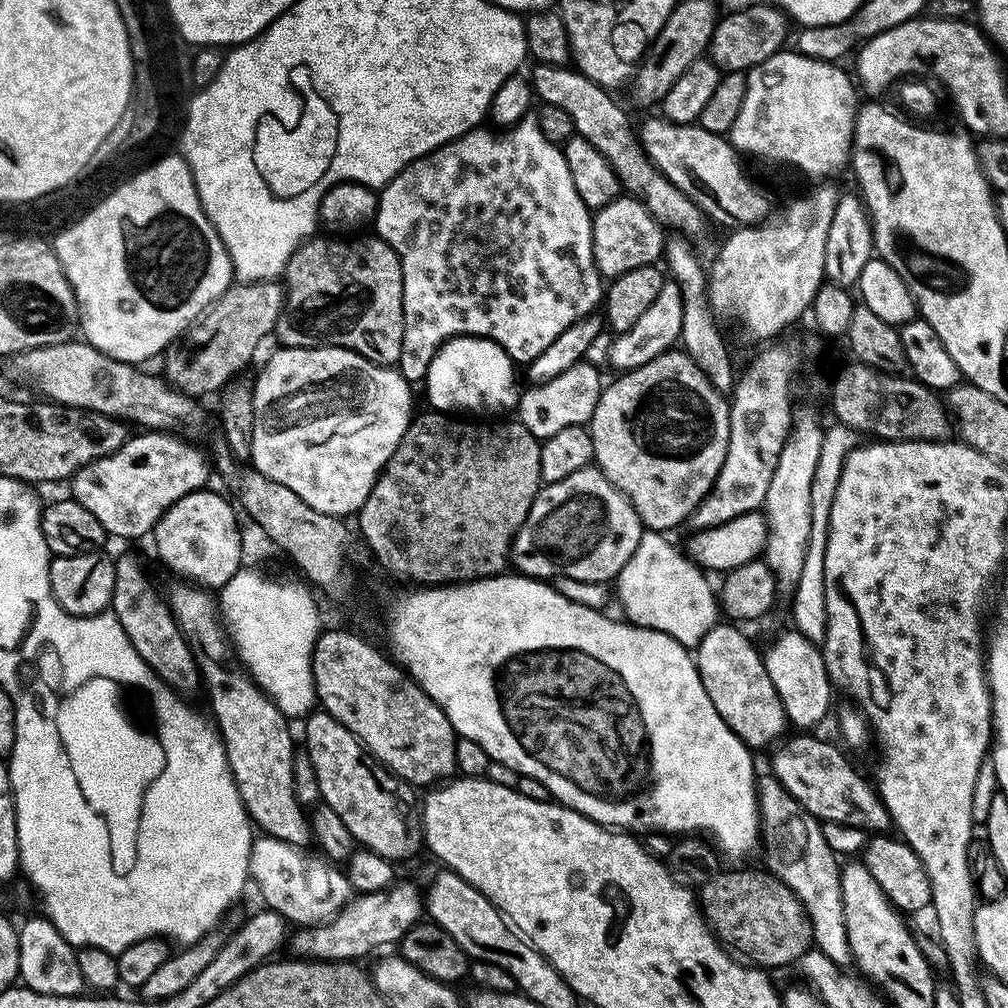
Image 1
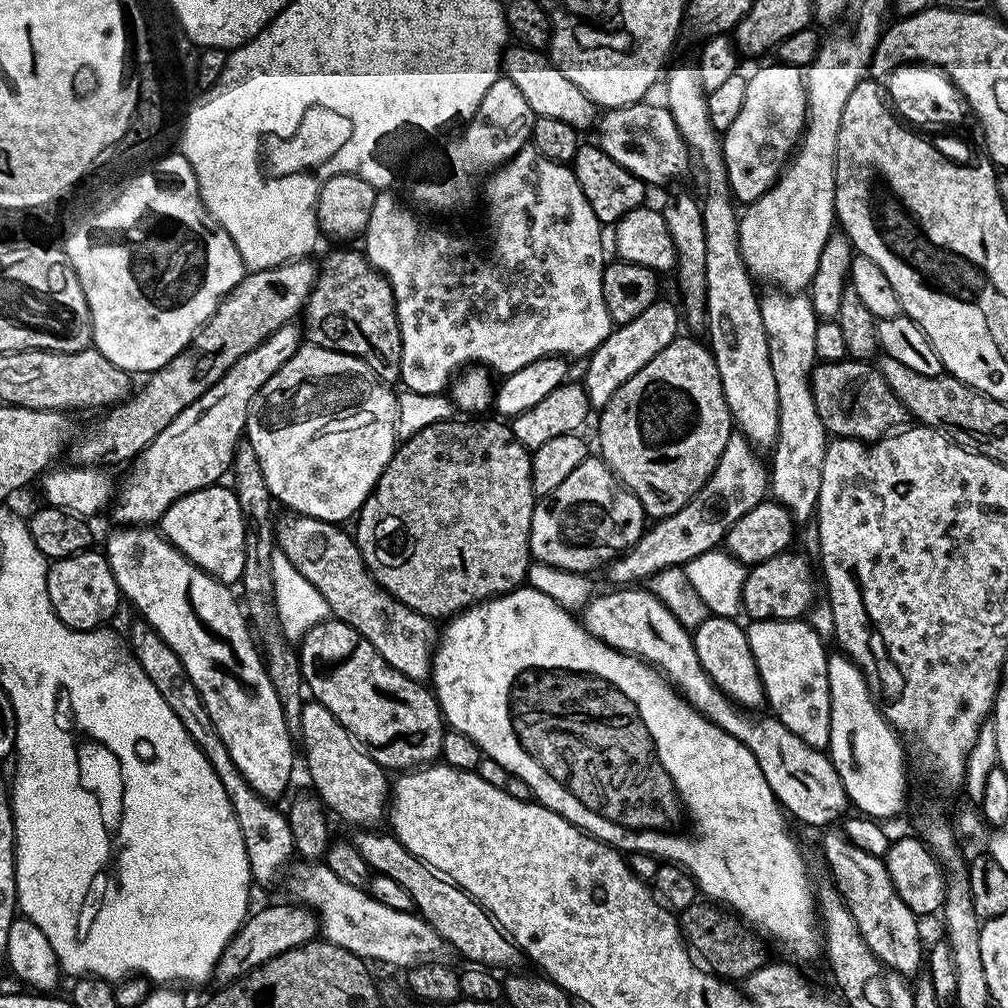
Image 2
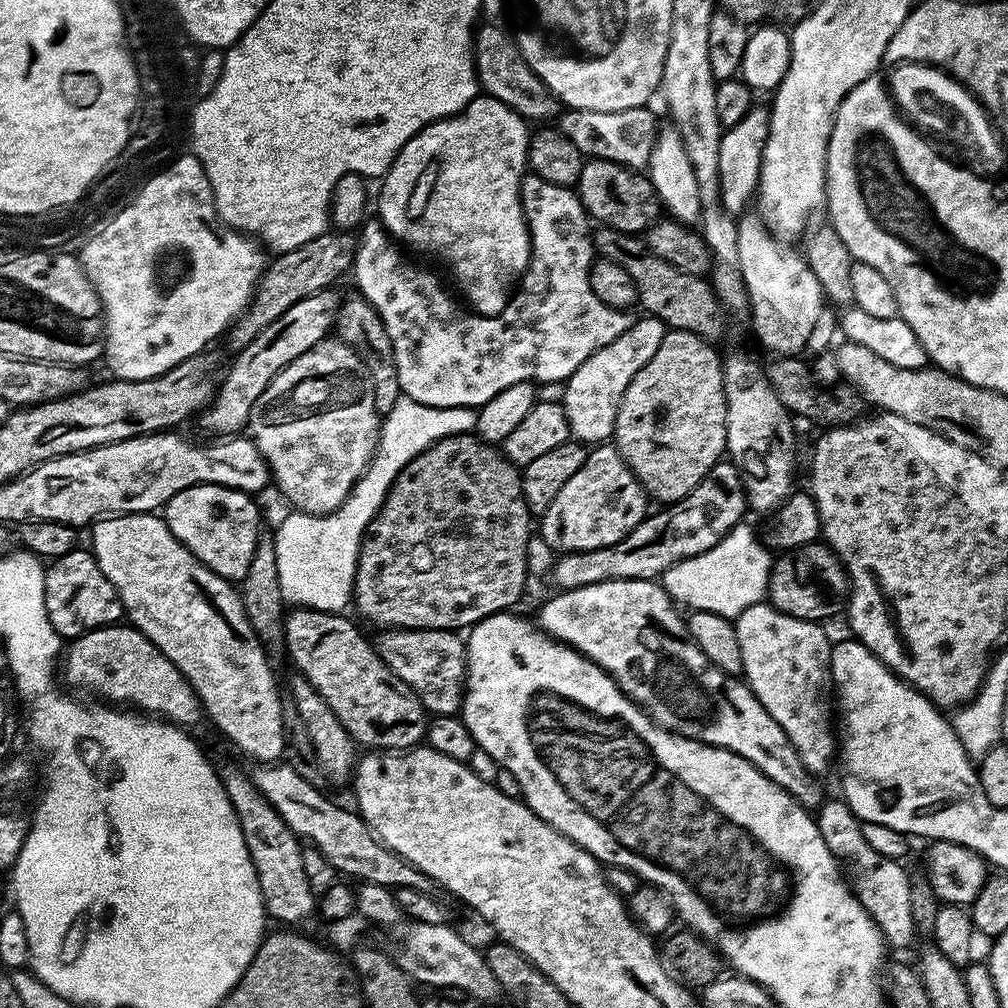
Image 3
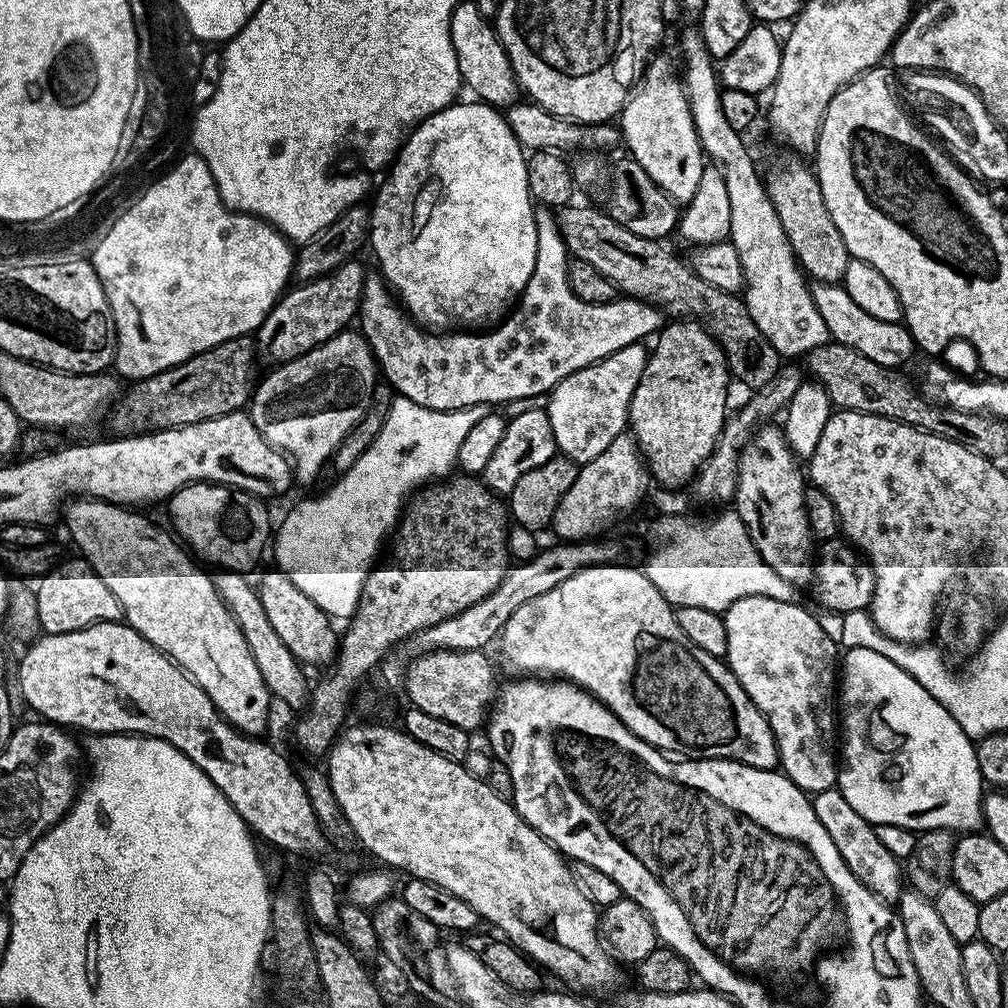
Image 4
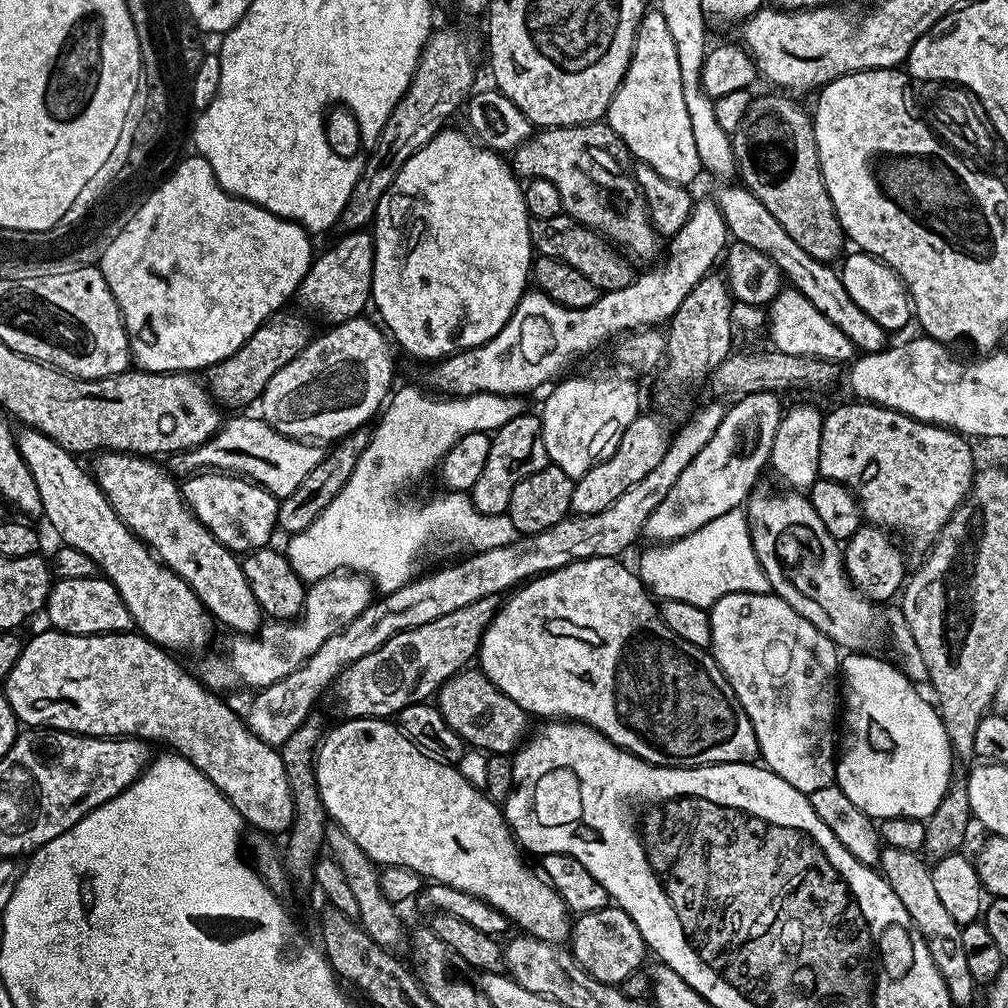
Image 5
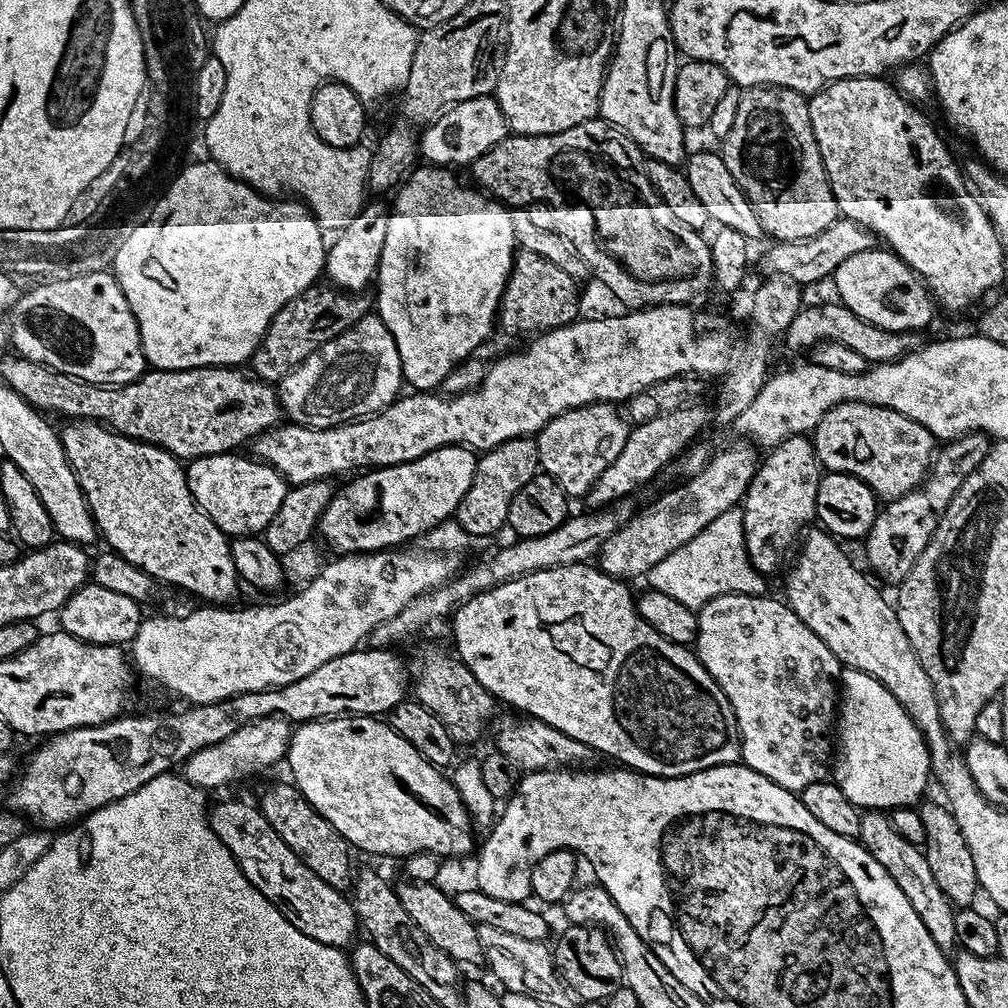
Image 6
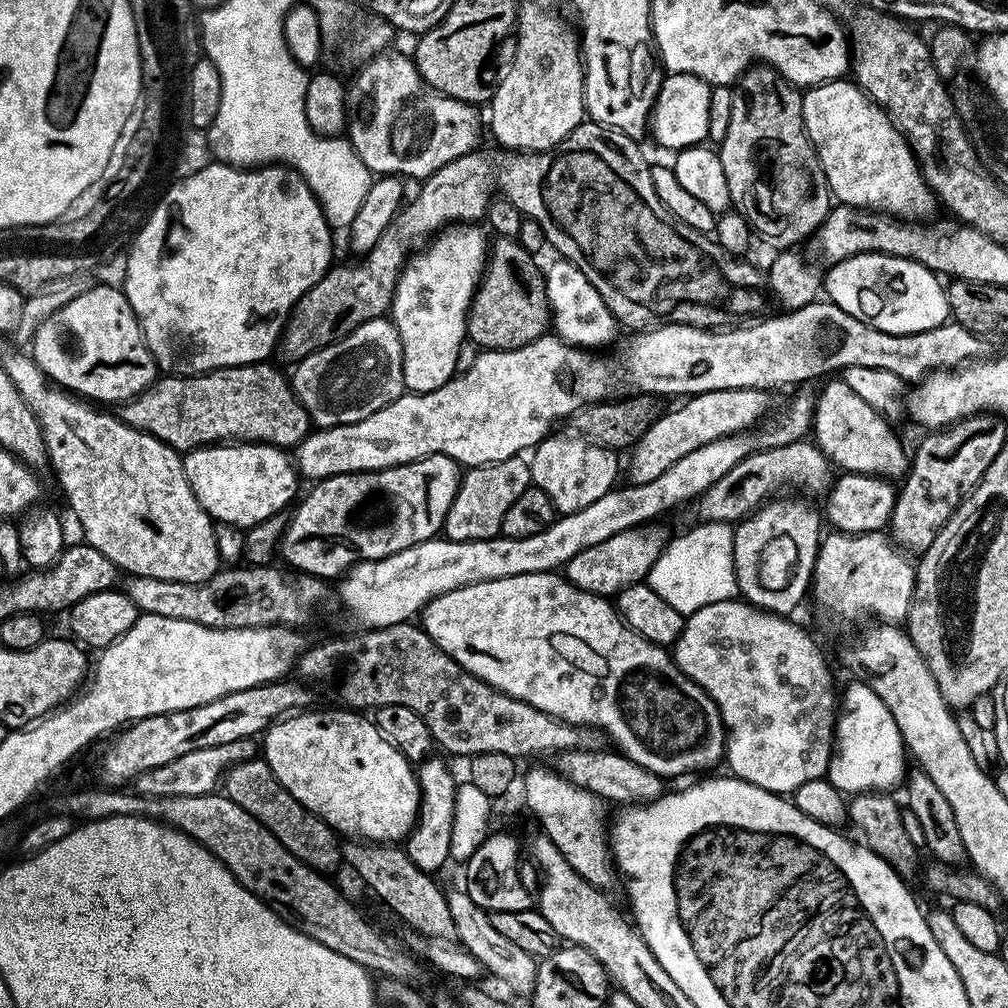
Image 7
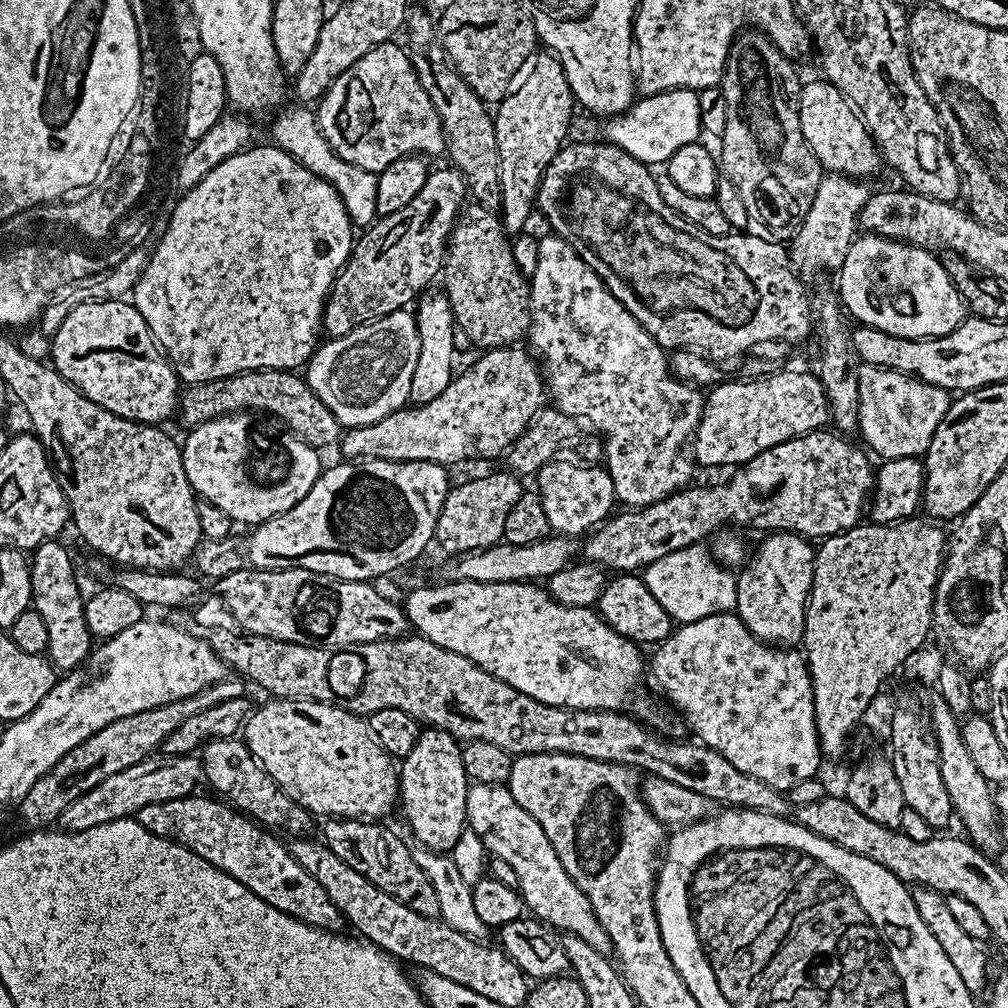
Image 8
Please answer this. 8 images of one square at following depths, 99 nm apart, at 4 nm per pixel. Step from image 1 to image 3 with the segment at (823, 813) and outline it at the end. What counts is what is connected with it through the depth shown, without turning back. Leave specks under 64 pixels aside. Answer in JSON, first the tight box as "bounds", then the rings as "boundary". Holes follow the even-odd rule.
{"bounds":[538,580,821,810],"boundary":[[[607,580],[594,586],[570,588],[555,593],[540,608],[538,624],[553,640],[569,645],[593,660],[615,680],[616,685],[631,700],[640,705],[653,720],[669,732],[679,732],[689,740],[700,740],[715,748],[725,748],[749,760],[766,778],[770,778],[782,790],[786,790],[795,800],[812,810],[821,803],[817,777],[807,772],[794,746],[786,738],[782,726],[770,718],[770,714],[758,702],[743,679],[729,676],[700,647],[686,636],[686,624],[675,612],[674,601],[656,580]]]}

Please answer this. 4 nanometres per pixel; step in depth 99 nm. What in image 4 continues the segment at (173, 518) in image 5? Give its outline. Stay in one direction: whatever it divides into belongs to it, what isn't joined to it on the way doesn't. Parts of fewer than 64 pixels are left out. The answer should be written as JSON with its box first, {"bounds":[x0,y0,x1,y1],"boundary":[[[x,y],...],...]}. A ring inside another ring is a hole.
{"bounds":[214,570,310,710],"boundary":[[[227,570],[217,571],[214,576],[218,594],[230,610],[234,622],[238,622],[246,638],[246,646],[250,646],[250,654],[254,654],[254,662],[266,682],[269,693],[275,699],[277,696],[286,707],[303,710],[308,707],[310,699],[310,680],[308,684],[307,678],[304,677],[305,669],[300,661],[294,658],[294,654],[290,654],[290,650],[286,650],[286,642],[282,642],[274,626],[270,626],[270,618],[266,618],[266,610],[260,601],[260,593],[254,587],[253,581],[251,584],[248,579],[245,573]]]}

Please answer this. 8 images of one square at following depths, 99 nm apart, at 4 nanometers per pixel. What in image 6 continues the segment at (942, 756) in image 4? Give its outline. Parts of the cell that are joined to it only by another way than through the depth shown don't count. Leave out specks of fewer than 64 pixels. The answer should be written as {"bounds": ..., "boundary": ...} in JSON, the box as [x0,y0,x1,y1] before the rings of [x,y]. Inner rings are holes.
{"bounds":[834,668,932,810],"boundary":[[[844,668],[841,671],[838,685],[838,751],[834,756],[834,782],[840,787],[842,794],[846,794],[846,798],[850,798],[850,802],[861,810],[906,808],[915,805],[921,799],[919,796],[923,794],[928,780],[930,784],[931,770],[932,760],[928,756],[928,744],[924,740],[924,735],[920,733],[919,726],[910,718],[908,711],[900,705],[898,698],[894,698],[894,694],[890,694],[890,690],[886,686],[882,686],[882,682],[878,682],[878,678],[874,678],[857,668]]]}

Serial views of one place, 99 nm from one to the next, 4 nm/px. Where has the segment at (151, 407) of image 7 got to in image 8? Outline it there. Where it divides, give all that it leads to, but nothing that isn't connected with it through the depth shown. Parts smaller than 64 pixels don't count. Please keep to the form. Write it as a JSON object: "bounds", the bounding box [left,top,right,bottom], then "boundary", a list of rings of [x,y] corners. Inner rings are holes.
{"bounds":[178,368,342,450],"boundary":[[[263,368],[257,372],[240,372],[221,380],[187,385],[178,396],[178,416],[189,429],[210,422],[219,416],[231,416],[234,412],[255,412],[279,422],[293,436],[317,450],[325,450],[337,443],[342,435],[342,425],[334,414],[314,394],[303,375],[283,368]]]}

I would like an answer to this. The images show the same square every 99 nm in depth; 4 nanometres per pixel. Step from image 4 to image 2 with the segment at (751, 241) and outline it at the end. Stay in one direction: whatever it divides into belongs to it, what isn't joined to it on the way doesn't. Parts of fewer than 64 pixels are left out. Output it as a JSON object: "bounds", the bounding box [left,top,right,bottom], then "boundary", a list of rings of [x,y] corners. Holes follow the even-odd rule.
{"bounds":[760,290,830,521],"boundary":[[[768,290],[760,296],[760,313],[768,339],[770,366],[778,386],[778,434],[771,449],[770,496],[775,503],[792,513],[797,521],[816,511],[822,486],[822,462],[830,443],[830,434],[818,418],[812,397],[812,369],[816,367],[816,326],[818,317],[812,301],[804,294]]]}

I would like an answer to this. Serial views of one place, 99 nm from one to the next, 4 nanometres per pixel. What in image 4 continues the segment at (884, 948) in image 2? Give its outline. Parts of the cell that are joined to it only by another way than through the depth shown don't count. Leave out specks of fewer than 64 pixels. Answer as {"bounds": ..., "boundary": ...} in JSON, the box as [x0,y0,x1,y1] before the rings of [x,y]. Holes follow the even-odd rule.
{"bounds":[811,787,902,902],"boundary":[[[839,787],[830,790],[822,790],[811,797],[814,814],[818,814],[818,822],[826,829],[826,834],[834,840],[834,846],[838,846],[838,854],[846,866],[850,866],[850,874],[862,882],[872,893],[885,902],[896,902],[900,899],[902,891],[902,864],[897,860],[882,841],[878,838],[876,829],[850,802],[846,802],[844,795],[840,793]]]}

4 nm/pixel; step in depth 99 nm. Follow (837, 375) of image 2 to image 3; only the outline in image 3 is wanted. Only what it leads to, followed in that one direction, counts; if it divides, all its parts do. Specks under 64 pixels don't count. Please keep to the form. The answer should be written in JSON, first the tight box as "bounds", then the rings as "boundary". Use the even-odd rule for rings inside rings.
{"bounds":[766,356,866,428],"boundary":[[[780,356],[773,360],[776,361],[772,365],[769,363],[766,368],[770,386],[774,394],[778,394],[782,406],[786,406],[797,417],[809,416],[814,423],[824,424],[820,426],[838,428],[842,424],[853,423],[863,413],[860,411],[865,411],[866,405],[855,388],[843,382],[832,387],[817,386],[811,367],[796,356]]]}

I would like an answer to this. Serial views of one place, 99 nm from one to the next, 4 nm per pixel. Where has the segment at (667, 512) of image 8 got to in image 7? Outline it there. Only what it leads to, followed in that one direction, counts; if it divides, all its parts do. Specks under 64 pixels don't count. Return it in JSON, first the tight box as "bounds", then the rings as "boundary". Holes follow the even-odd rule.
{"bounds":[695,439,834,524],"boundary":[[[811,439],[795,440],[786,446],[762,448],[751,452],[734,470],[722,474],[710,490],[695,501],[696,520],[732,524],[751,516],[757,508],[779,497],[783,488],[805,488],[808,492],[827,493],[834,483],[834,468],[822,449]]]}

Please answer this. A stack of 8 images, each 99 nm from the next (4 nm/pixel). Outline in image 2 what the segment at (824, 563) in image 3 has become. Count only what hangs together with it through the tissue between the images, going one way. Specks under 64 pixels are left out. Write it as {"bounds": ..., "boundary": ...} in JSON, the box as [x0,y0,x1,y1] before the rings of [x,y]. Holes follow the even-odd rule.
{"bounds":[743,550,818,620],"boundary":[[[789,550],[786,552],[780,553],[779,556],[775,556],[774,558],[770,558],[769,560],[763,560],[761,564],[753,564],[751,567],[747,569],[747,576],[745,578],[744,584],[744,592],[743,592],[743,611],[747,613],[749,612],[749,617],[752,620],[799,620],[801,617],[805,615],[811,609],[812,605],[817,603],[818,596],[816,596],[816,584],[818,588],[818,576],[812,573],[812,564],[810,561],[807,560],[804,556],[799,556],[796,553],[796,550]]]}

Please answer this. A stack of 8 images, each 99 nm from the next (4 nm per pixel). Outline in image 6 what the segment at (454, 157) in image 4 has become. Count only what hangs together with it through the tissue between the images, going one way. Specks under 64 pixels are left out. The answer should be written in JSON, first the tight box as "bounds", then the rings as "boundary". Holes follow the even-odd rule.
{"bounds":[374,167,518,392],"boundary":[[[417,167],[415,171],[399,185],[398,191],[395,193],[395,196],[397,195],[396,201],[390,204],[388,221],[386,222],[386,242],[382,246],[382,258],[380,259],[380,265],[376,268],[376,279],[374,281],[374,289],[376,288],[374,312],[384,323],[386,330],[390,330],[390,334],[398,346],[398,354],[400,355],[402,370],[404,371],[403,381],[407,384],[407,387],[409,384],[409,386],[412,387],[409,389],[418,392],[430,392],[439,389],[449,374],[452,373],[463,360],[469,359],[469,357],[475,353],[472,351],[491,334],[492,327],[494,329],[497,327],[497,313],[500,311],[500,299],[504,293],[504,287],[508,281],[508,276],[512,273],[512,261],[516,258],[518,245],[515,240],[514,229],[511,222],[511,211],[509,211],[505,205],[501,204],[499,200],[489,198],[483,191],[477,190],[475,187],[469,186],[469,188],[463,188],[463,186],[448,173],[451,171],[449,171],[447,167],[423,167],[424,168]]]}

